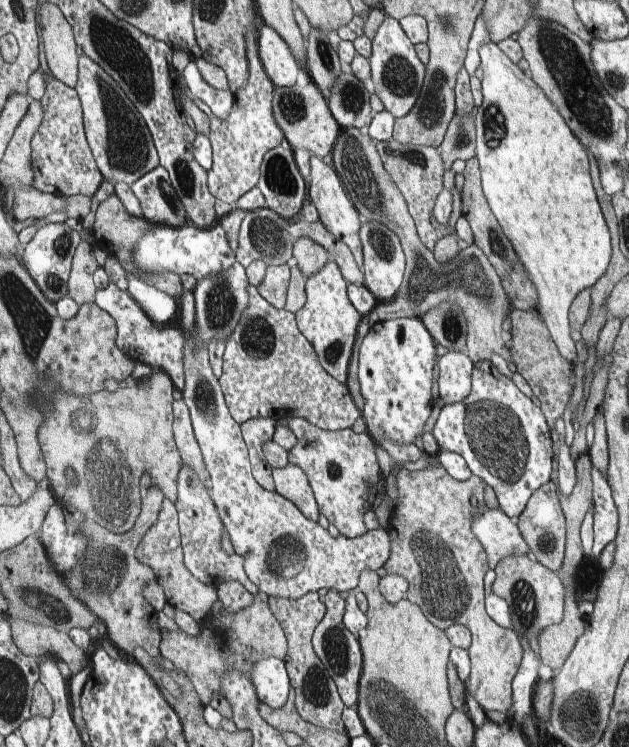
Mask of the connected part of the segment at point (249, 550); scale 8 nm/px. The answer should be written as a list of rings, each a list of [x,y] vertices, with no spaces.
[[[183,290],[180,296],[180,320],[183,332],[186,332],[186,356],[184,358],[185,388],[182,390],[183,402],[189,406],[192,416],[193,432],[200,444],[205,466],[210,476],[212,490],[210,492],[213,504],[222,520],[233,546],[233,553],[244,558],[244,572],[250,581],[266,596],[282,597],[288,600],[298,600],[310,592],[321,588],[338,590],[348,593],[357,590],[362,574],[375,573],[385,566],[392,556],[393,542],[386,529],[370,530],[362,537],[350,539],[346,536],[334,538],[318,521],[306,518],[304,514],[288,499],[275,491],[265,490],[256,482],[252,475],[252,466],[244,440],[244,432],[240,424],[233,419],[232,412],[225,402],[225,394],[221,390],[220,379],[210,366],[209,350],[206,344],[198,338],[196,328],[196,308],[192,290]]]

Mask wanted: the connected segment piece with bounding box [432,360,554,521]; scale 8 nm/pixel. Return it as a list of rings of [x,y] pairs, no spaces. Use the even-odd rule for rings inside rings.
[[[478,360],[474,364],[472,382],[473,389],[469,397],[462,402],[443,406],[432,434],[441,451],[454,452],[464,458],[472,475],[482,478],[494,490],[502,512],[517,521],[524,513],[529,499],[550,482],[554,452],[548,420],[545,412],[538,408],[538,403],[520,392],[514,381],[502,375],[490,360]]]

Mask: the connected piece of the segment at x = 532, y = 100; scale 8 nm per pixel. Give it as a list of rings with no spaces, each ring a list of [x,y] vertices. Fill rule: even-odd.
[[[492,41],[482,44],[478,50],[484,73],[481,80],[484,101],[474,111],[475,157],[482,173],[483,194],[516,256],[526,268],[528,278],[536,286],[538,304],[535,310],[560,354],[574,365],[577,351],[570,337],[569,307],[582,290],[592,288],[610,262],[610,232],[590,180],[590,160],[572,128],[568,128],[569,124],[560,116],[561,112],[552,106],[548,96],[527,72],[520,70]]]

